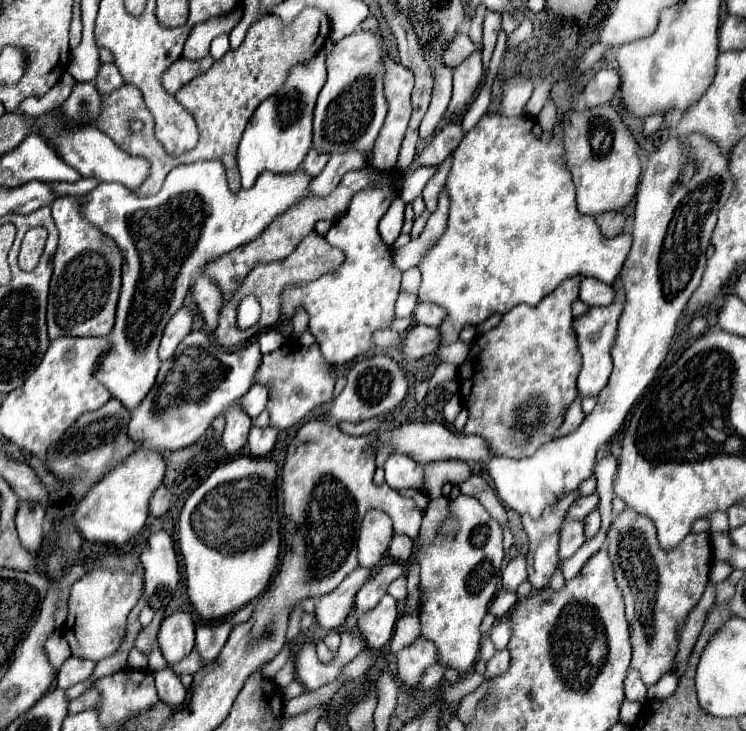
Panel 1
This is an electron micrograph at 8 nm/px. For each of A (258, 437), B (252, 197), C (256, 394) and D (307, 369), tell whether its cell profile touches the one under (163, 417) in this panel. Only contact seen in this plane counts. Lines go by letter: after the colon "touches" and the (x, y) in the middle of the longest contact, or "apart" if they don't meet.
A: apart
B: touches (150, 388)
C: touches (243, 394)
D: touches (257, 368)

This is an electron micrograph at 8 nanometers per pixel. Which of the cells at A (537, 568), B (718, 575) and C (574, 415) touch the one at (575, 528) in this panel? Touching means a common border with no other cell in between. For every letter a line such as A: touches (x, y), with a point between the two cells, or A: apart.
A: touches (559, 541)
B: apart
C: apart

